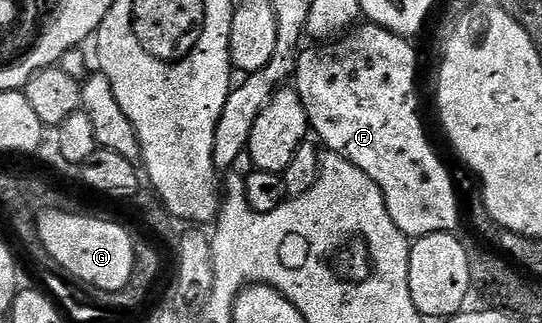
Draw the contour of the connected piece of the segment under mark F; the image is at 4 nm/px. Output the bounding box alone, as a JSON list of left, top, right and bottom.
[293,22,459,238]

